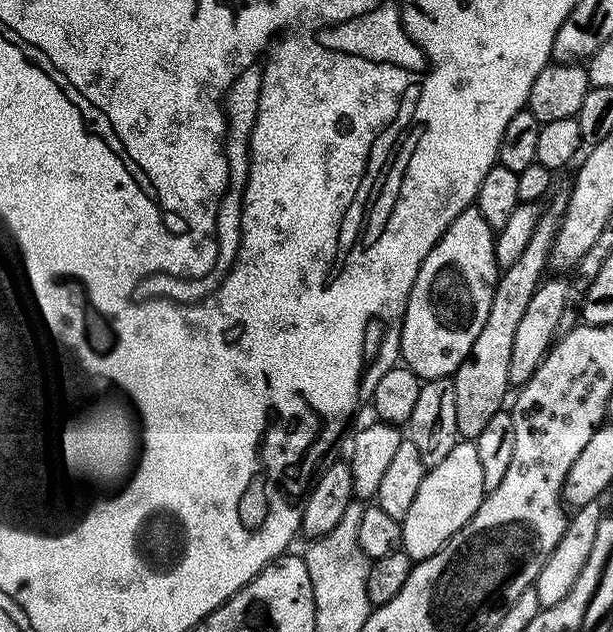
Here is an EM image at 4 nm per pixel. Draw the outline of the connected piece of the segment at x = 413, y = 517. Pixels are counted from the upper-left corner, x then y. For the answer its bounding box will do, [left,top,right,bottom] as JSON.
[402,441,485,561]

